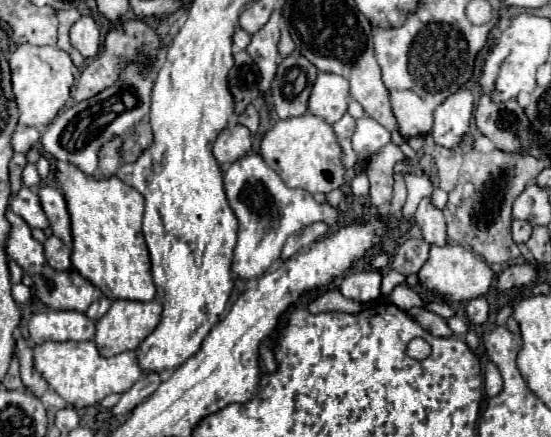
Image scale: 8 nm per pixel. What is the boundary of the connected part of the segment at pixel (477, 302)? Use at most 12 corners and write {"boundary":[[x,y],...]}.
{"boundary":[[484,298],[466,302],[466,314],[472,324],[488,320],[488,302]]}

